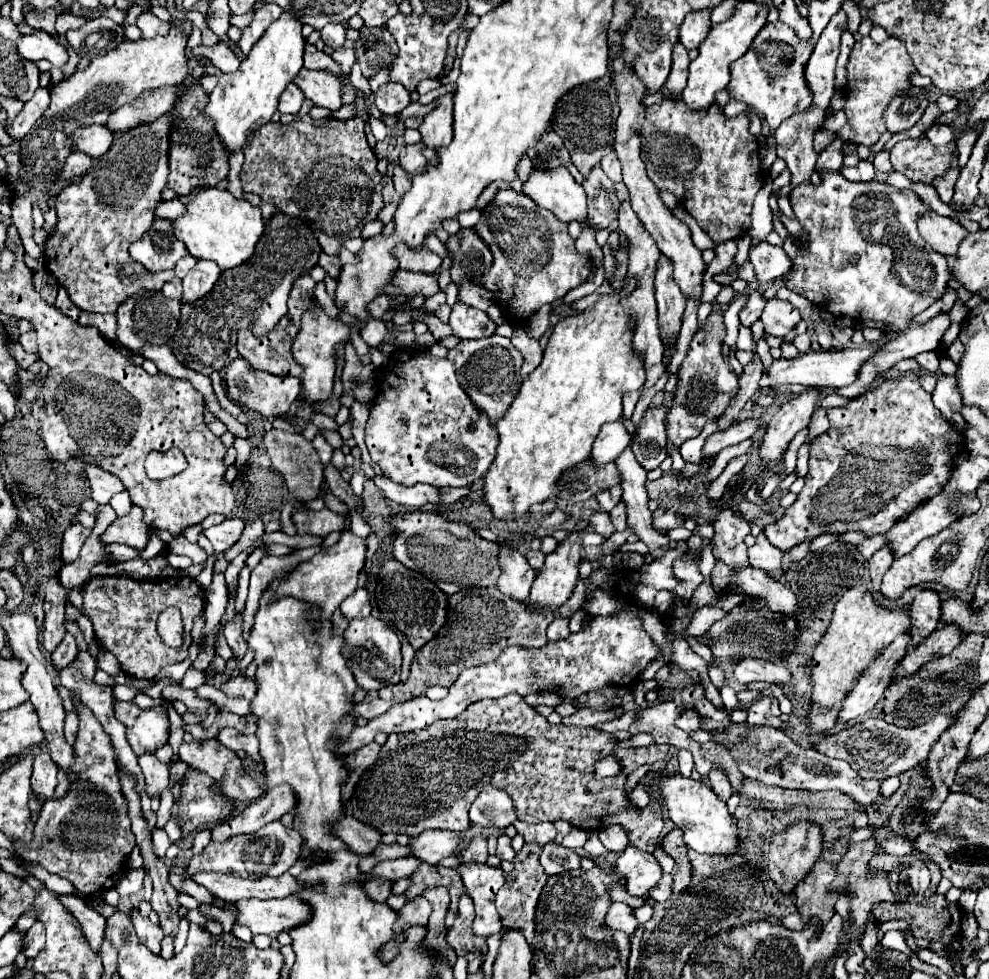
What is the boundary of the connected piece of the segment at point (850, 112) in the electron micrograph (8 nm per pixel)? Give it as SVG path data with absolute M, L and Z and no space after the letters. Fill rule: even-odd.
M868 36L854 44L850 52L850 60L846 66L848 82L846 82L846 102L844 102L844 114L846 114L846 126L836 132L836 136L842 142L848 144L864 144L874 146L880 136L886 132L884 124L884 110L890 104L890 100L896 96L898 90L910 88L908 74L914 72L912 58L908 56L904 42L890 36L886 42L876 44Z

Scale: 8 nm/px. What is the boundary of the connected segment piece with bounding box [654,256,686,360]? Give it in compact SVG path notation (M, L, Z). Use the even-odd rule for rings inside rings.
M660 256L658 260L658 272L654 278L654 290L656 290L656 308L658 308L658 326L660 326L660 340L664 344L664 358L672 360L676 354L676 338L682 326L682 314L686 308L686 298L676 288L676 282L672 280L672 264L668 258Z

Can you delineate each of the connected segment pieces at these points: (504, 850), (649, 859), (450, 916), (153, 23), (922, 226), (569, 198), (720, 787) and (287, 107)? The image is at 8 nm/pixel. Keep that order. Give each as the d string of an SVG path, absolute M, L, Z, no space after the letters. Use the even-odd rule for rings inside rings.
M500 834L500 836L498 836L496 856L498 856L500 860L508 860L508 862L514 858L514 850L512 850L512 846L510 846L510 838L508 838L506 834Z
M630 844L626 846L624 854L620 854L612 862L612 868L616 874L626 878L628 882L626 892L636 898L644 898L648 890L660 880L660 874L662 874L662 868L652 854L640 852Z
M420 864L414 874L410 874L412 884L406 888L404 896L406 902L412 902L416 896L422 896L426 888L432 886L446 886L450 892L450 906L446 914L446 928L450 928L456 920L456 908L458 900L464 894L464 884L454 868L444 868L444 866L432 866L432 864Z
M142 12L136 20L136 26L142 32L142 38L156 38L156 36L164 36L164 32L170 28L168 22L158 20L152 12Z
M930 210L920 214L918 232L932 246L932 250L936 250L936 252L940 252L948 258L956 256L956 248L958 248L960 240L968 234L954 220L950 220L946 216L940 216L936 212L930 212Z
M564 166L554 170L532 168L528 180L522 184L522 192L566 224L570 220L586 220L584 188L574 182Z
M712 770L710 772L710 776L708 776L708 780L710 780L710 788L712 788L712 792L720 798L720 800L728 800L734 792L732 792L732 786L730 786L730 782L728 782L728 778L726 778L726 774L722 772L722 770Z
M288 84L288 88L278 98L278 112L298 114L302 102L304 102L304 94L300 92L300 88L296 88L296 84Z

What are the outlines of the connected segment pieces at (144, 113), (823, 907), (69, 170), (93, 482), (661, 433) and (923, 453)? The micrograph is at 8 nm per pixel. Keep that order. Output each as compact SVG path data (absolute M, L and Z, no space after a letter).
M158 88L154 92L144 92L130 104L118 108L112 112L108 122L104 124L112 134L120 134L126 130L132 130L140 124L150 124L168 110L172 110L172 104L176 104L178 88Z
M818 860L812 872L808 874L808 880L796 886L794 902L804 922L816 916L818 918L816 924L822 926L834 916L834 904L838 900L838 892L828 890L834 878L836 878L836 870L828 862Z
M72 152L66 158L66 162L64 162L64 166L62 166L60 174L58 174L58 180L74 180L74 176L76 178L82 176L84 172L88 172L88 168L92 166L92 162L94 160L90 156L84 156L82 152Z
M86 466L84 468L86 478L90 482L90 490L92 490L92 500L98 504L108 504L108 500L116 494L122 492L124 486L120 484L120 480L116 480L116 476L104 472L102 468L96 466Z
M650 406L634 432L632 452L644 470L654 470L666 458L666 406Z
M916 374L884 380L874 390L850 400L846 406L828 408L826 414L830 430L810 442L810 468L804 478L806 484L802 492L796 502L784 510L784 516L778 522L764 528L768 540L780 550L790 550L792 546L798 546L804 540L814 540L820 534L862 532L870 538L888 532L896 520L904 518L922 502L944 490L954 470L954 458L964 446L962 432L952 428L952 424L940 416L930 394L920 386Z

